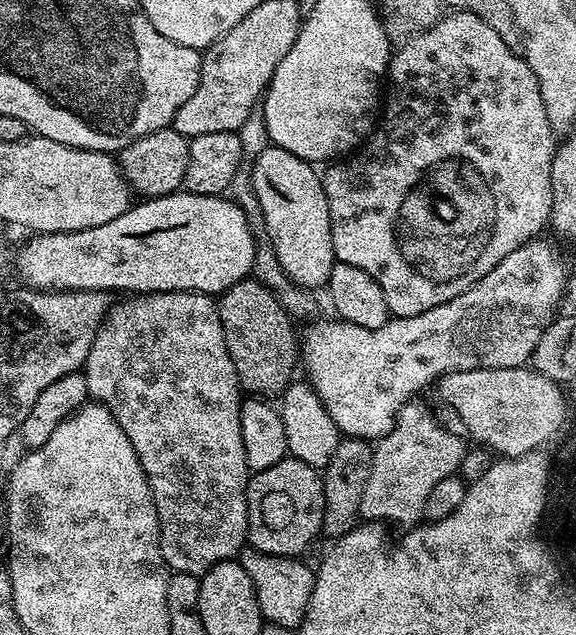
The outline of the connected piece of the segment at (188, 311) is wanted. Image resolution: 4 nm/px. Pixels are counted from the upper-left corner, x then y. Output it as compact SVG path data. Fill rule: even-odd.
M169 290L159 294L136 294L123 297L123 302L115 301L107 310L105 318L92 340L90 351L86 356L84 373L86 376L87 395L97 405L103 406L112 414L116 424L128 436L140 464L144 468L144 476L152 488L152 500L156 504L158 531L160 532L160 552L164 556L167 567L179 574L204 575L212 567L221 562L229 562L239 557L240 551L247 545L246 521L246 483L249 482L251 470L244 460L244 444L240 440L240 408L244 398L240 393L236 368L225 348L224 332L218 316L215 299L208 294L196 294L193 290Z

